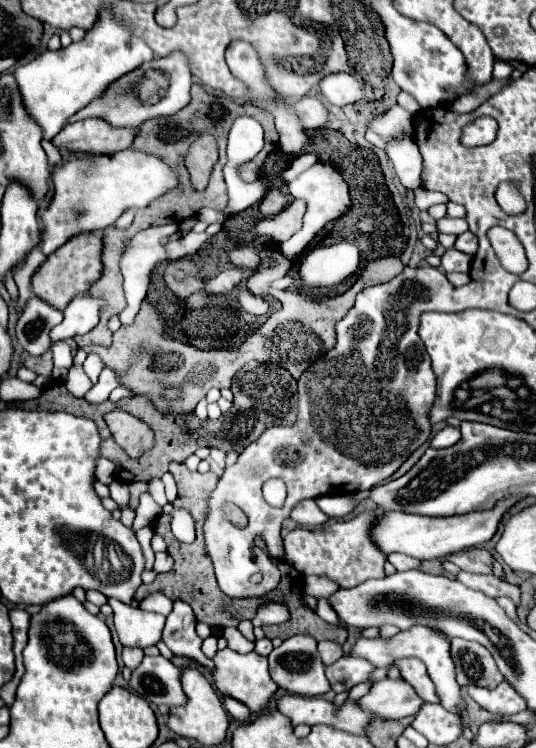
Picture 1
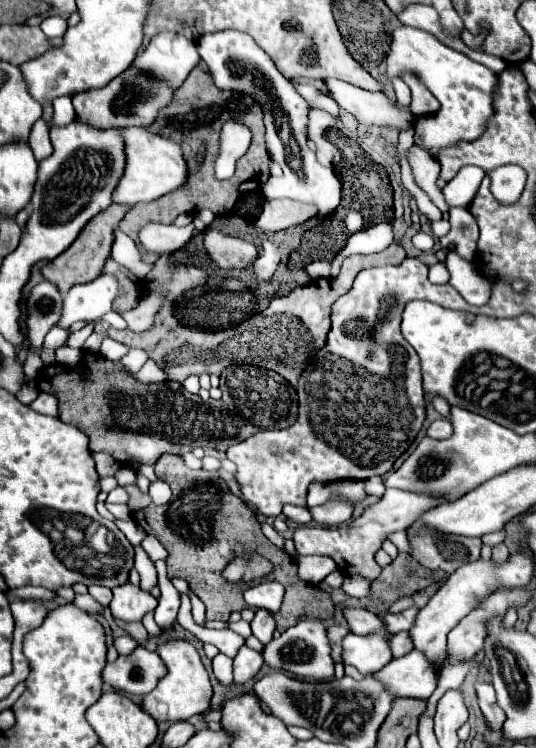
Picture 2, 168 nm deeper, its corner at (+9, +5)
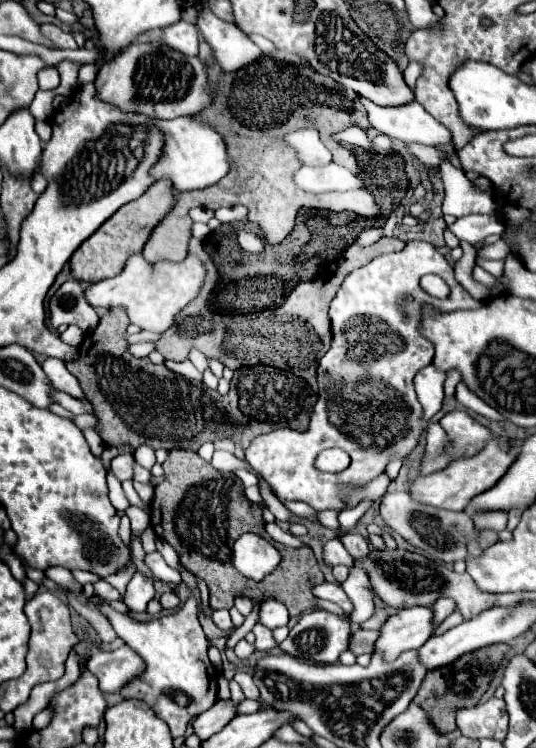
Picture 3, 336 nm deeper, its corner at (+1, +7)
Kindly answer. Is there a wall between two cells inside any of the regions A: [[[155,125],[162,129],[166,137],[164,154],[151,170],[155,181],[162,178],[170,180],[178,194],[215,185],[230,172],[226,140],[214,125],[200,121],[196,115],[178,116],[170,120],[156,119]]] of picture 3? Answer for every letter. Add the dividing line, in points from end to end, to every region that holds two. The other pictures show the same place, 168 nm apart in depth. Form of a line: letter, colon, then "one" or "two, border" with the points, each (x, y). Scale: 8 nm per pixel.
A: one

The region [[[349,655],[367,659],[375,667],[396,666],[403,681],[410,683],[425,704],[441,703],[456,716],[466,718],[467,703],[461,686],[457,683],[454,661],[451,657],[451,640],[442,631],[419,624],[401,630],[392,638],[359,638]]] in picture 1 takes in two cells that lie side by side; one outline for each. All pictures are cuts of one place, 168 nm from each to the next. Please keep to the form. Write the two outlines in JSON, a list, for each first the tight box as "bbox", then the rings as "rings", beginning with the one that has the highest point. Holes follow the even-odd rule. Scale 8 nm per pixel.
[{"bbox":[349,624,467,718],"rings":[[[419,624],[407,630],[401,630],[390,639],[359,638],[355,641],[349,655],[367,659],[369,663],[377,668],[393,666],[396,659],[400,658],[420,659],[426,667],[430,680],[434,683],[441,705],[450,713],[466,718],[467,703],[463,699],[462,688],[457,683],[455,665],[451,657],[451,640],[442,631]]]},{"bbox":[393,659,440,704],"rings":[[[396,659],[393,666],[398,668],[400,678],[412,685],[413,690],[423,699],[425,704],[440,703],[437,697],[436,688],[434,688],[434,683],[430,680],[426,667],[424,663],[421,663],[420,659]]]}]

